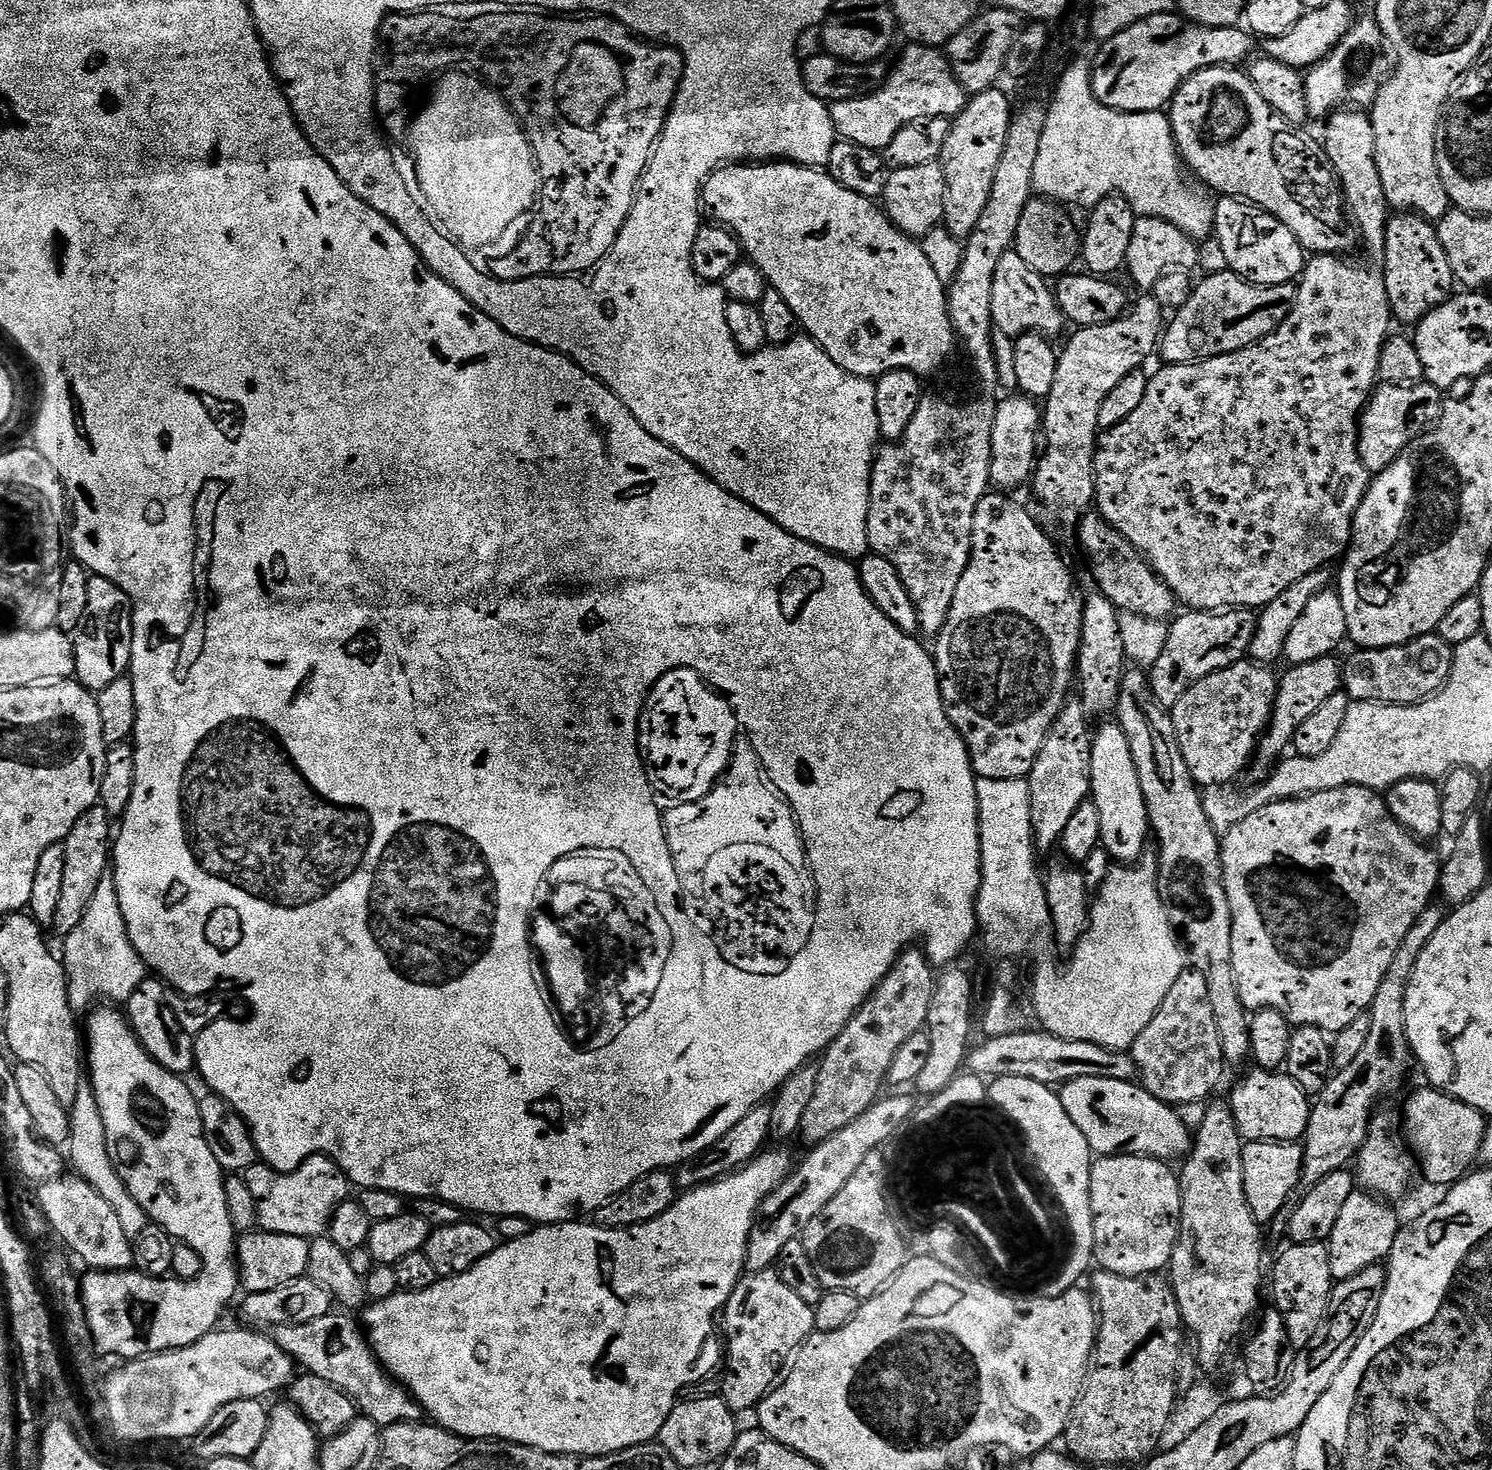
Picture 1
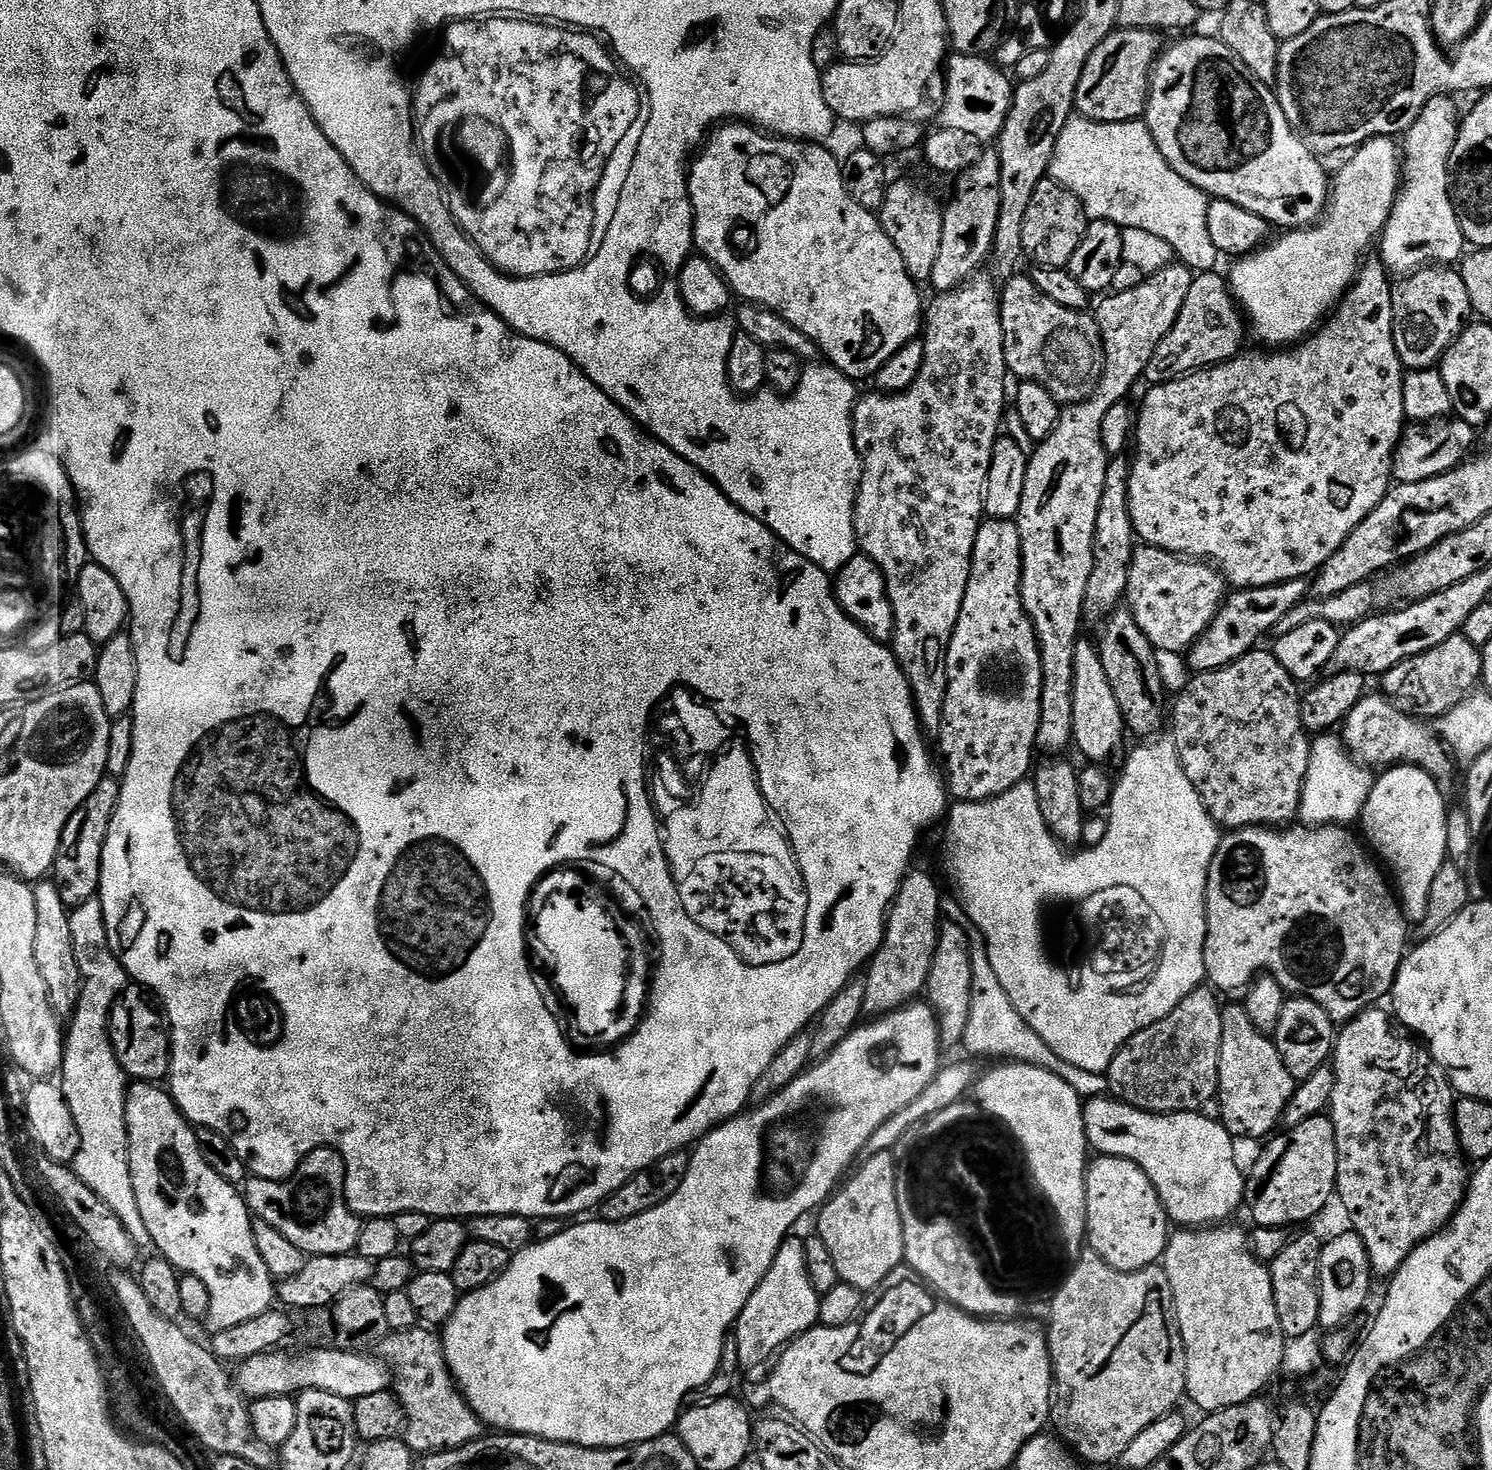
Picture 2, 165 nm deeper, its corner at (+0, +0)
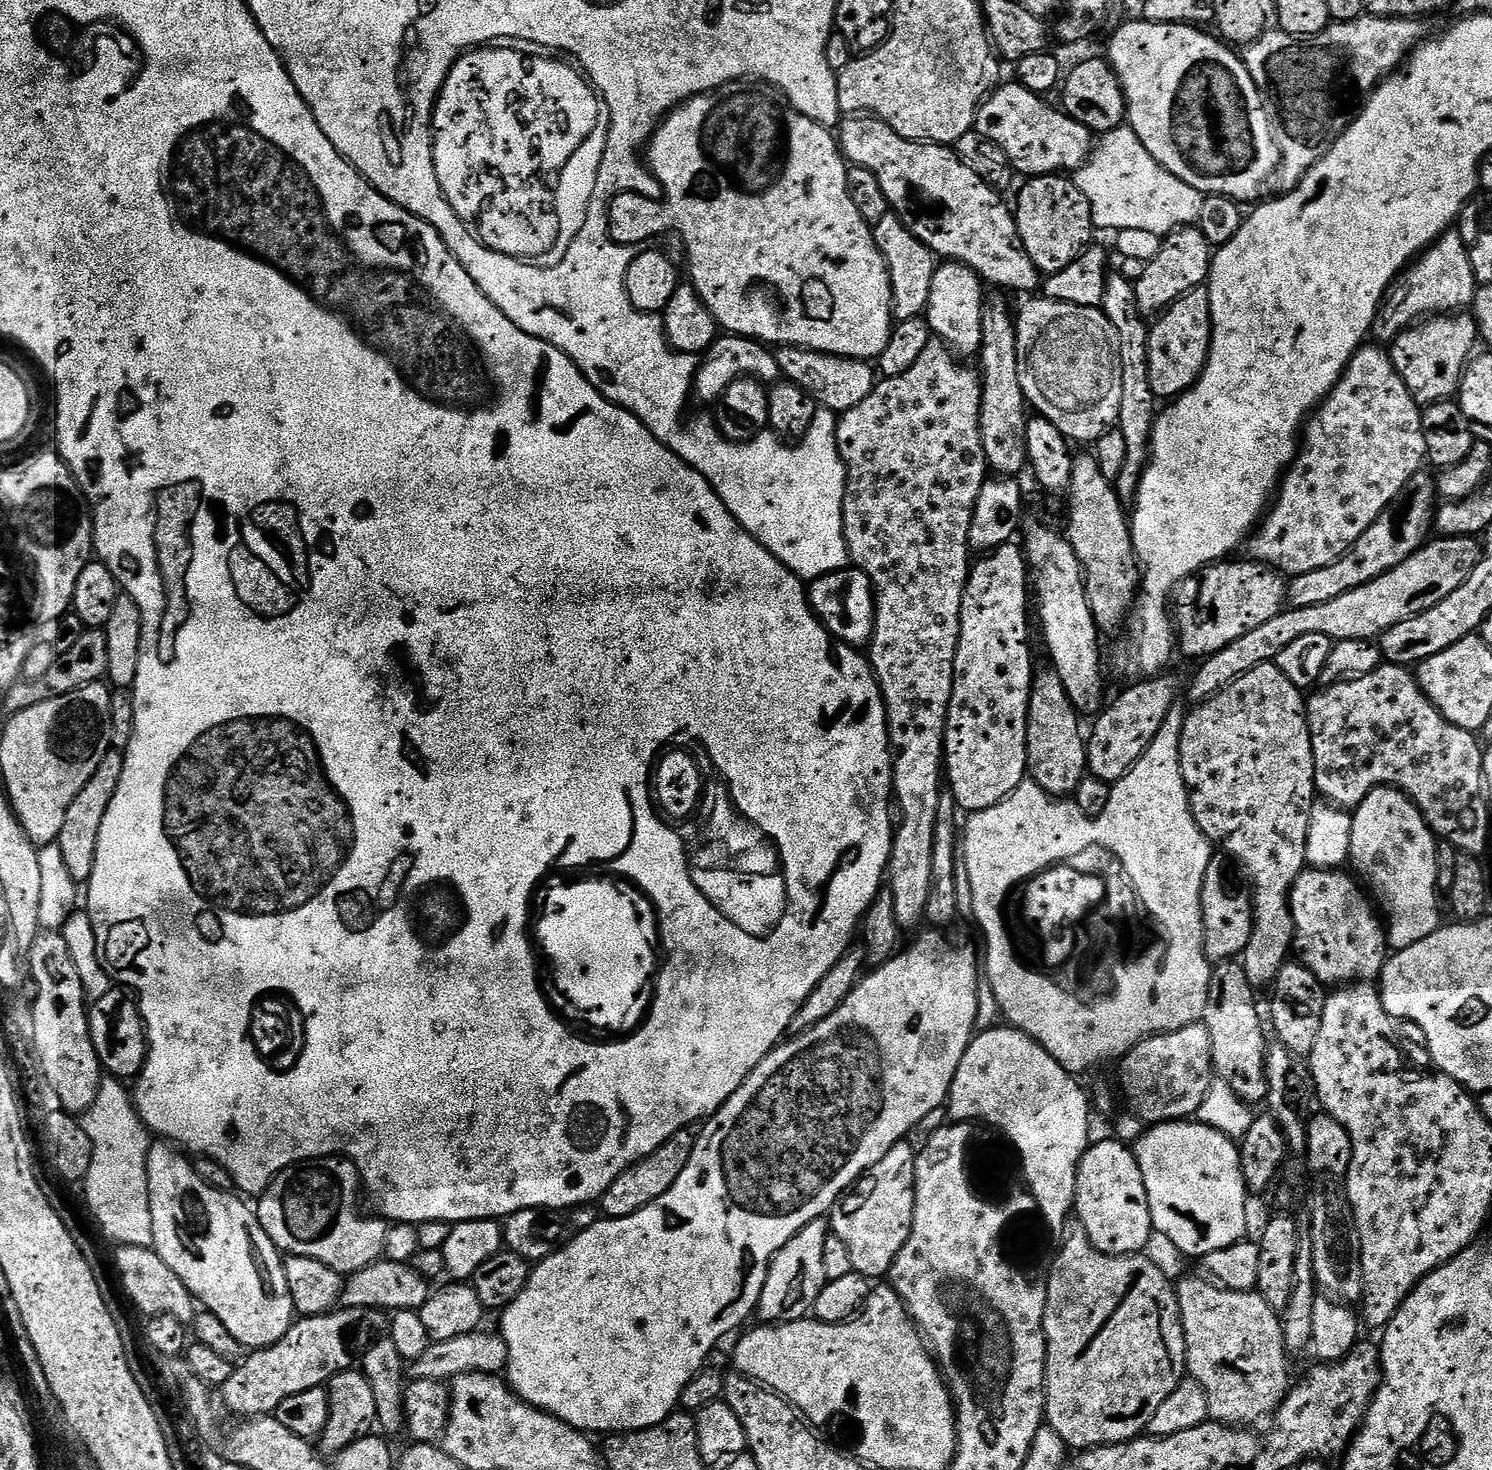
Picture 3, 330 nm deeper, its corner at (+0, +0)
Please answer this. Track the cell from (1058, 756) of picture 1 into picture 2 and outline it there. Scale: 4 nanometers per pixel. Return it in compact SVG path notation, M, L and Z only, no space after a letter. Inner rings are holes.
M1173 262L1153 276L1144 276L1141 284L1124 288L1121 292L1113 291L1101 299L1105 300L1094 311L1094 319L1100 332L1100 346L1104 350L1104 369L1098 377L1094 394L1081 404L1067 405L1061 411L1052 433L1039 441L1035 445L1036 453L1033 451L1028 457L1022 506L1018 506L1014 519L1020 535L1020 597L1024 612L1032 619L1042 658L1042 710L1038 718L1036 747L1041 753L1048 752L1044 754L1063 753L1060 751L1073 743L1074 650L1082 636L1080 624L1085 623L1086 582L1090 578L1090 570L1094 568L1094 522L1098 522L1098 502L1102 502L1106 470L1110 463L1108 451L1102 446L1102 418L1106 418L1106 410L1110 410L1110 406L1125 403L1129 399L1128 391L1136 383L1141 383L1150 358L1154 358L1154 350L1158 350L1158 342L1170 334L1170 326L1174 326L1178 318L1182 302L1186 302L1186 294L1190 294L1193 275L1187 264Z

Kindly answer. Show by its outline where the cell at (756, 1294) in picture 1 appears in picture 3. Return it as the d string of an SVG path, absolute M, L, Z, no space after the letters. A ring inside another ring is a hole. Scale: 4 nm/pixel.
M827 1219L812 1220L806 1226L802 1226L802 1230L798 1230L798 1234L794 1234L794 1238L790 1238L790 1242L786 1242L786 1246L782 1246L782 1250L778 1250L772 1257L758 1305L758 1316L761 1316L761 1321L770 1324L789 1324L792 1320L805 1319L811 1313L814 1302L826 1283L826 1269L822 1267L822 1253L824 1253L826 1238L829 1235L830 1224Z

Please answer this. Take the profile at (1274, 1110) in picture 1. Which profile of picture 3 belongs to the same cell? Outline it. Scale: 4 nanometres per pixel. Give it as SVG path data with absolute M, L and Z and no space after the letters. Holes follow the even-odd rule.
M1235 959L1217 963L1212 969L1206 1010L1202 1023L1210 1030L1210 1050L1215 1075L1234 1090L1238 1098L1249 1106L1267 1101L1268 1098L1268 1049L1270 1040L1264 1037L1266 1024L1260 1021L1256 1009L1257 989L1253 988L1250 978L1246 978L1243 963Z

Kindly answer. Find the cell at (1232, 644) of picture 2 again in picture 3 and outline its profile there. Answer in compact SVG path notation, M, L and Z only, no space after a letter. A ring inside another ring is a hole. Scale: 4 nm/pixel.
M1424 470L1415 472L1410 478L1410 482L1406 482L1406 486L1402 486L1402 490L1396 495L1394 502L1390 502L1390 506L1386 510L1382 510L1379 518L1364 531L1362 538L1358 538L1358 542L1354 542L1348 547L1343 556L1330 562L1330 566L1310 570L1310 574L1291 577L1287 581L1287 607L1322 606L1322 602L1330 602L1334 598L1339 598L1341 594L1346 594L1346 590L1358 590L1358 586L1366 586L1366 582L1374 582L1374 578L1382 578L1382 574L1394 570L1394 566L1406 562L1406 558L1410 558L1410 554L1414 554L1418 549L1424 547L1433 535L1438 507L1435 479L1431 475L1428 477L1426 473L1427 471Z

